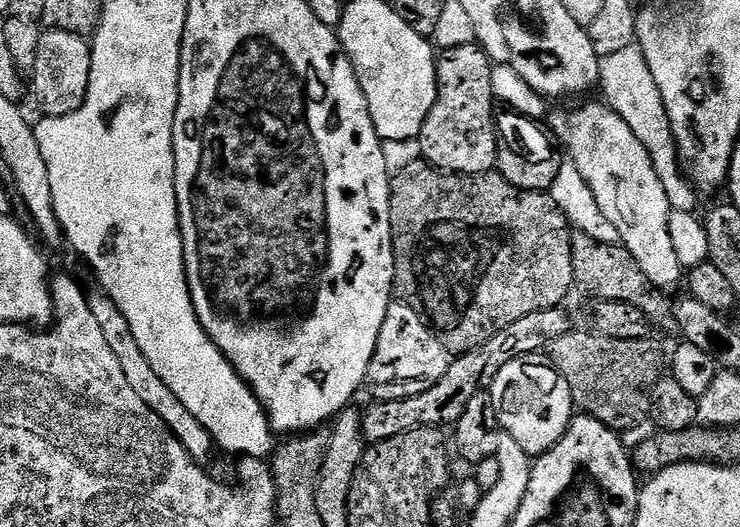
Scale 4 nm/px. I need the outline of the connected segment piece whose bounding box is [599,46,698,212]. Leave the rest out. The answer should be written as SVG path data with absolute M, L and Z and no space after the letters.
M639 46L618 50L618 54L610 54L601 59L599 87L604 88L603 99L608 107L618 113L622 122L630 126L630 130L634 130L634 138L646 146L654 162L654 170L666 190L669 209L693 211L697 207L698 192L682 171L680 157L676 154L676 139L672 137L672 127L662 102L662 94L658 90L658 82L654 82L654 74L650 74L650 66L646 66L646 58Z

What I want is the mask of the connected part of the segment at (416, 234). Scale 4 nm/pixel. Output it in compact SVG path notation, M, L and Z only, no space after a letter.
M423 159L418 162L410 162L406 170L395 173L391 177L390 187L390 222L392 223L392 245L396 248L396 283L395 287L402 295L403 303L414 309L424 320L424 323L432 329L432 333L442 342L442 346L449 354L473 352L478 346L490 342L494 334L498 334L511 323L526 318L529 314L541 313L542 310L561 307L570 290L575 287L573 278L573 248L572 232L568 219L562 214L562 210L554 202L554 198L548 192L522 192L514 187L499 171L483 172L473 176L457 176L454 172L442 172L439 168L433 168Z

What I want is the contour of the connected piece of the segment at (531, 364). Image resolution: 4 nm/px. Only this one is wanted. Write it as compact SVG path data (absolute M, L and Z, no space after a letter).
M547 355L520 356L506 362L493 378L490 391L501 429L533 458L554 447L572 422L570 386L566 386L566 378L562 378Z

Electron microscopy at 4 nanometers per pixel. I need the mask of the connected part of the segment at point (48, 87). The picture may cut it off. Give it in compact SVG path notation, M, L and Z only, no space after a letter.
M48 30L41 35L36 63L30 69L30 84L36 87L44 116L65 116L81 108L90 86L91 65L92 50L85 37L59 30Z

